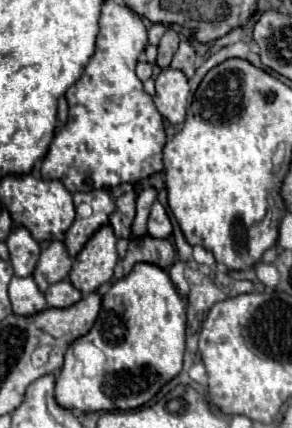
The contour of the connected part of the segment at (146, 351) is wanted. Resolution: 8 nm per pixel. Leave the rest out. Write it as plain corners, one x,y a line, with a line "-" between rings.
136,264
132,272
118,280
102,300
102,310
94,328
80,340
92,342
106,354
102,376
82,376
82,364
68,348
64,366
56,376
56,402
66,410
134,410
144,406
166,382
182,370
186,314
184,298
176,292
166,270
152,264

